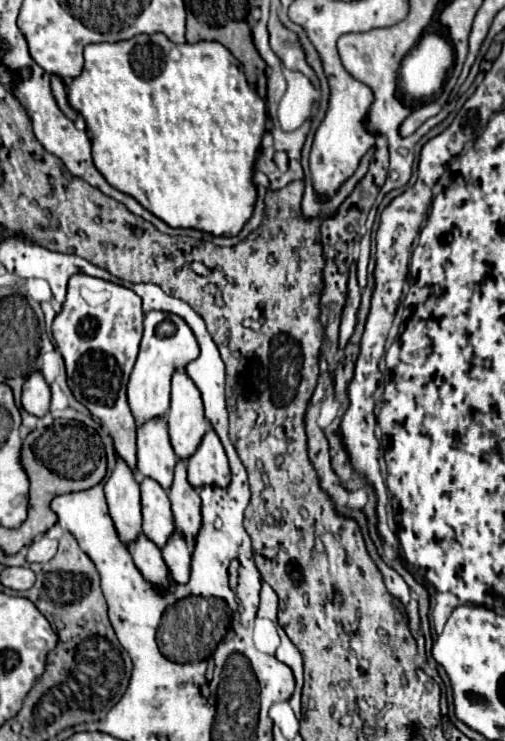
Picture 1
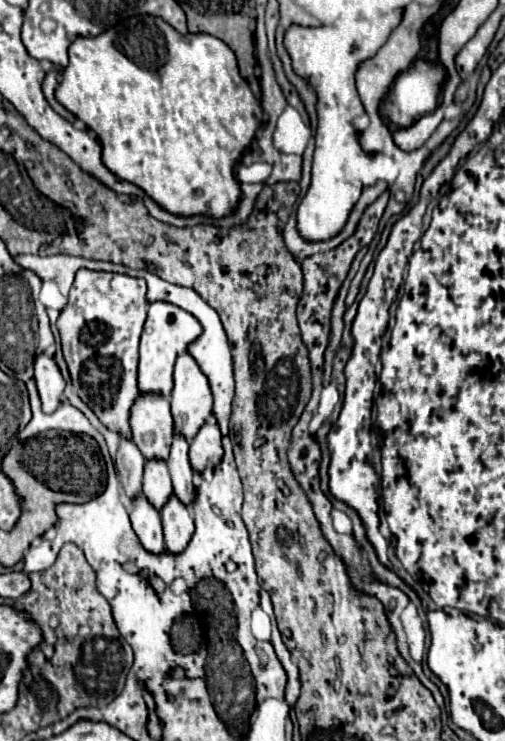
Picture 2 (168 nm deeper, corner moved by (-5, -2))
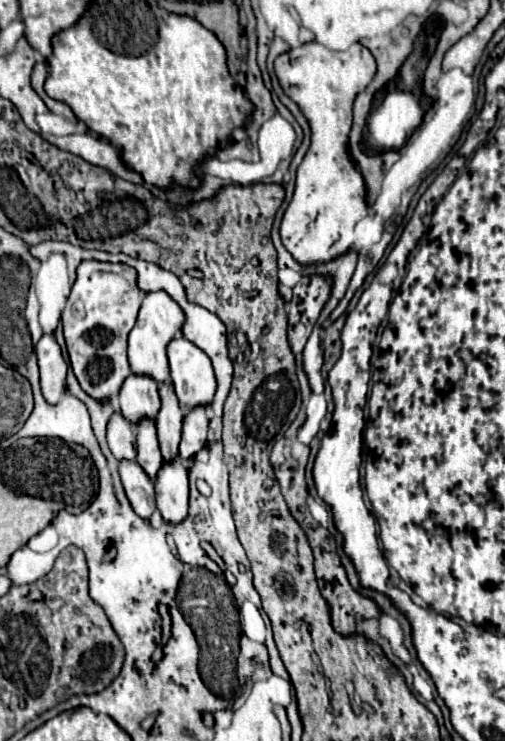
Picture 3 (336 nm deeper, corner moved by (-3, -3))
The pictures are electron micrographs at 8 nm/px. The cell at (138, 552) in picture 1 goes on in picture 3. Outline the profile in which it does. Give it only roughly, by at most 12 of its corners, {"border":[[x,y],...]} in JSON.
{"border":[[120,461],[132,509],[150,519],[156,509],[152,479],[136,461]]}

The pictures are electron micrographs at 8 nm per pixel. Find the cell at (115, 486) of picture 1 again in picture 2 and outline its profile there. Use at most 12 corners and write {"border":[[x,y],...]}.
{"border":[[120,442],[116,468],[130,500],[142,494],[144,456]]}

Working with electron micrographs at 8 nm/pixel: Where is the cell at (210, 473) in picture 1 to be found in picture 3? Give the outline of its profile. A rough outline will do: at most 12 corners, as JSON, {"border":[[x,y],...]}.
{"border":[[192,407],[182,423],[180,457],[194,457],[208,439],[208,417]]}

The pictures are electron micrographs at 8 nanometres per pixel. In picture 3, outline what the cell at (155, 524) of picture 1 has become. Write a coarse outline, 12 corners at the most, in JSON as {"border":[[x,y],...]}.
{"border":[[154,419],[136,425],[136,461],[154,479],[162,467]]}

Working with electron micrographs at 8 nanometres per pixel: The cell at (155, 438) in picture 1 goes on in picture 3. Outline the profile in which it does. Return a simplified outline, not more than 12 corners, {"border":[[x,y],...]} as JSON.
{"border":[[130,373],[120,387],[120,411],[136,425],[158,413],[158,383]]}

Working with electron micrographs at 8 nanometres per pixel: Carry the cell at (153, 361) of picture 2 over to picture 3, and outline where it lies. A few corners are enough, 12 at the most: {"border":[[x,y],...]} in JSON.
{"border":[[146,293],[128,335],[128,361],[158,383],[170,377],[166,345],[182,309]]}

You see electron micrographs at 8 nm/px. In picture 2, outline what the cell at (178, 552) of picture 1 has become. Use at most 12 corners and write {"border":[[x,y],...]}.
{"border":[[172,496],[162,510],[164,544],[182,554],[192,540],[194,520]]}

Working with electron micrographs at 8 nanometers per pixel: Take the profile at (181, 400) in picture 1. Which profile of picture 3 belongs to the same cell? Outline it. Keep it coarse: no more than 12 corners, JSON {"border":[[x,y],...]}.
{"border":[[184,335],[168,343],[180,409],[208,405],[210,357]]}

